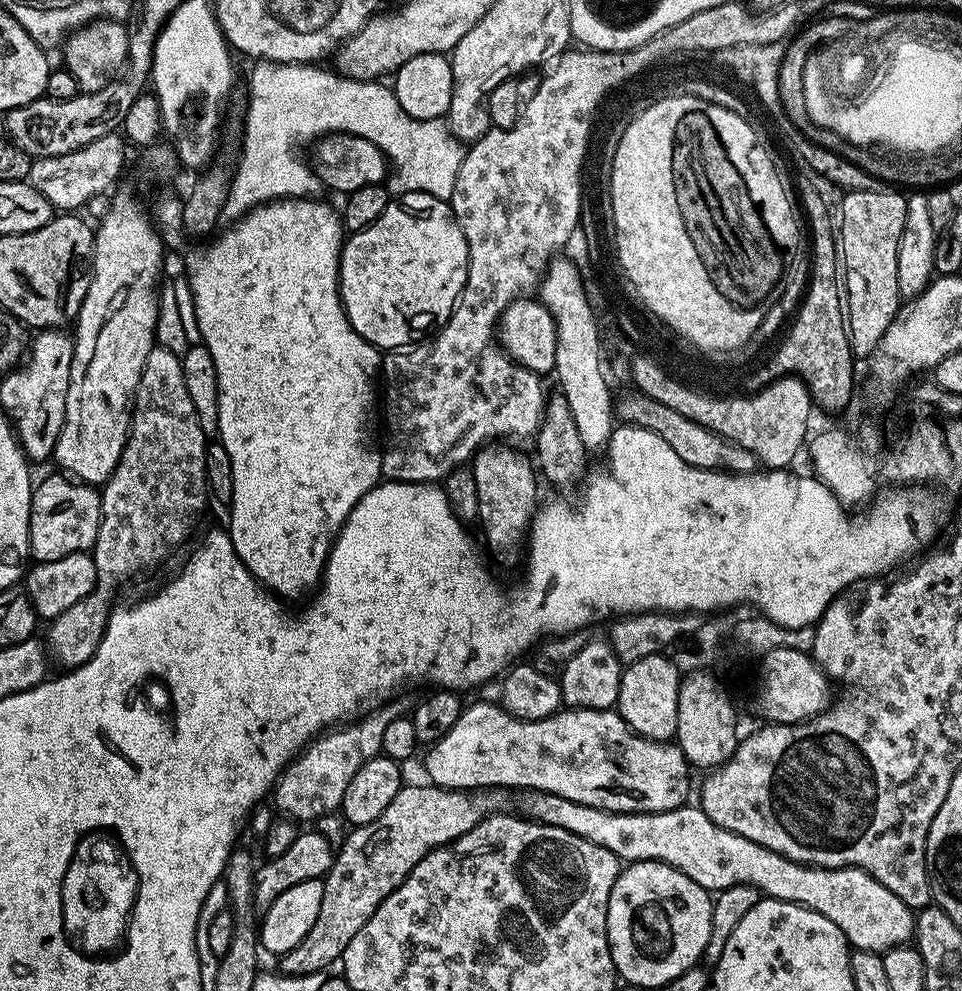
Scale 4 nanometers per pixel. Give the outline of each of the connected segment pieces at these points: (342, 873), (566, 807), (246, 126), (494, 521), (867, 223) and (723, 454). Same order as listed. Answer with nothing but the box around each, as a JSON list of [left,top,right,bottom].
[[279,782,509,975],[519,790,916,954],[224,60,466,222],[470,442,538,568],[836,186,908,358],[614,394,758,474]]

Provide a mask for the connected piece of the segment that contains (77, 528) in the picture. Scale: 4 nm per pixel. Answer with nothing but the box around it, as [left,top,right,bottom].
[28,475,101,562]

